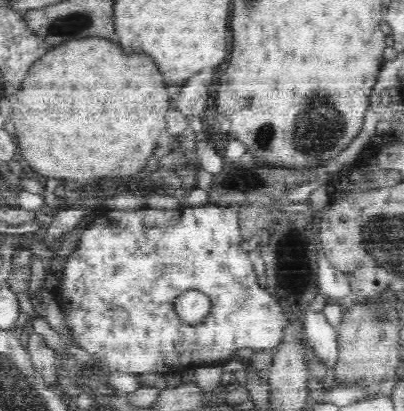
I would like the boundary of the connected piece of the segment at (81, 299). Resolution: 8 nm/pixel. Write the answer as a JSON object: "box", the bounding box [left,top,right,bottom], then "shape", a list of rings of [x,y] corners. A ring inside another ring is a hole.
{"box":[54,203,293,376],"shape":[[[207,203],[203,206],[185,207],[185,210],[176,208],[173,210],[158,210],[155,208],[143,206],[136,210],[119,211],[108,208],[97,210],[96,217],[91,221],[91,226],[85,228],[81,234],[75,252],[69,255],[63,267],[61,282],[58,286],[59,293],[54,294],[55,300],[64,312],[64,325],[72,342],[92,354],[94,358],[100,360],[94,366],[107,372],[125,372],[125,374],[145,374],[145,372],[156,372],[164,376],[169,374],[181,374],[185,370],[192,370],[209,364],[216,364],[221,361],[228,362],[234,358],[240,348],[252,348],[256,350],[267,350],[274,352],[275,347],[279,347],[285,340],[287,328],[293,324],[293,320],[285,316],[281,310],[281,303],[277,297],[271,296],[267,290],[261,290],[257,284],[257,276],[253,271],[253,264],[249,259],[249,253],[241,248],[242,235],[238,226],[238,212],[240,205],[231,205],[229,207],[217,206]],[[187,290],[200,290],[211,299],[211,310],[209,314],[197,324],[183,323],[175,308],[175,301],[183,292]]]}

